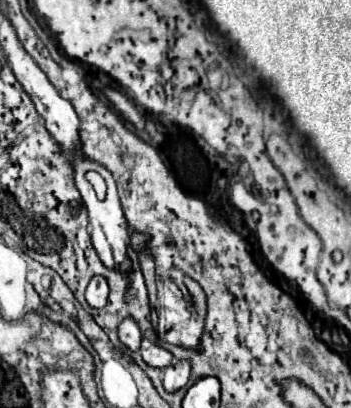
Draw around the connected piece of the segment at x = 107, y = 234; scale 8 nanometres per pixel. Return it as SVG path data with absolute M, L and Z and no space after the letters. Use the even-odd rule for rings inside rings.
M73 152L73 170L75 170L75 184L77 184L77 190L81 192L83 196L83 202L87 206L87 212L89 212L89 224L91 224L91 242L101 258L101 262L107 266L107 268L113 268L113 270L119 270L123 274L129 274L131 272L131 258L127 256L127 248L129 248L129 226L127 226L127 220L125 220L125 214L123 214L123 208L121 208L121 202L119 202L119 196L117 196L117 186L115 186L115 180L111 176L111 172L107 168L103 168L101 164L97 162L91 162L87 160L85 156L81 156L81 152ZM87 172L97 172L105 184L107 184L107 198L105 202L101 202L95 194L95 188L91 186L91 182L85 178Z

